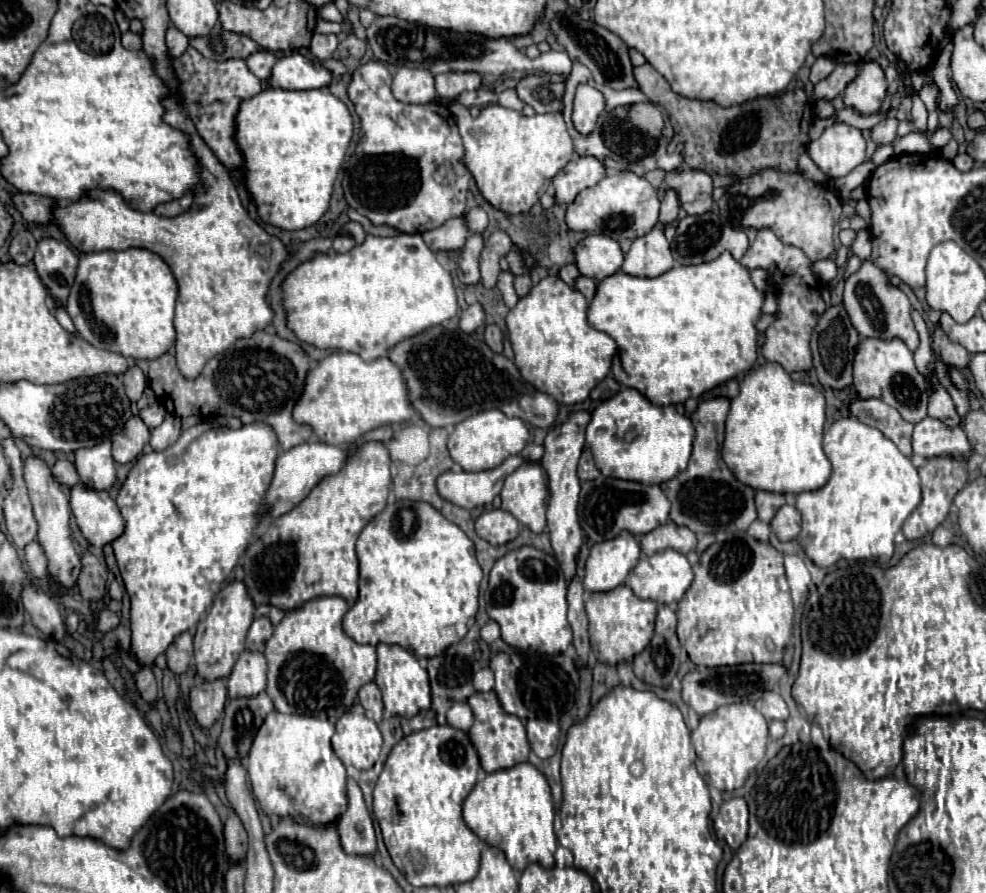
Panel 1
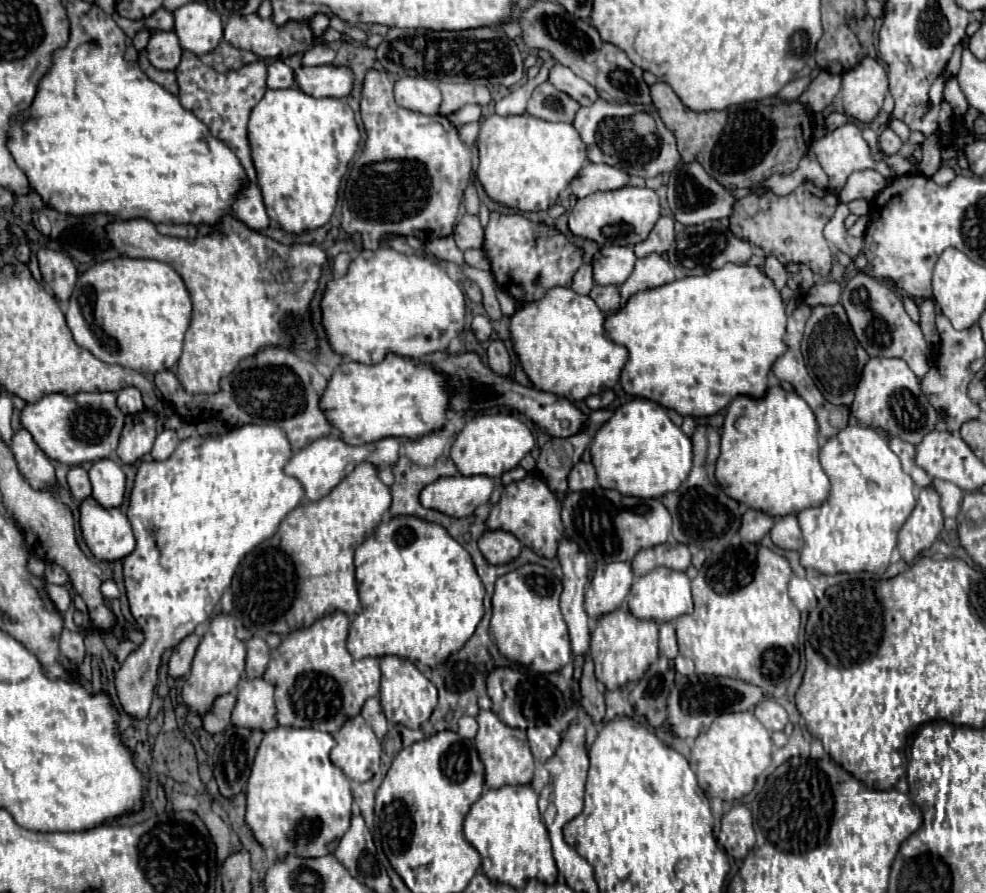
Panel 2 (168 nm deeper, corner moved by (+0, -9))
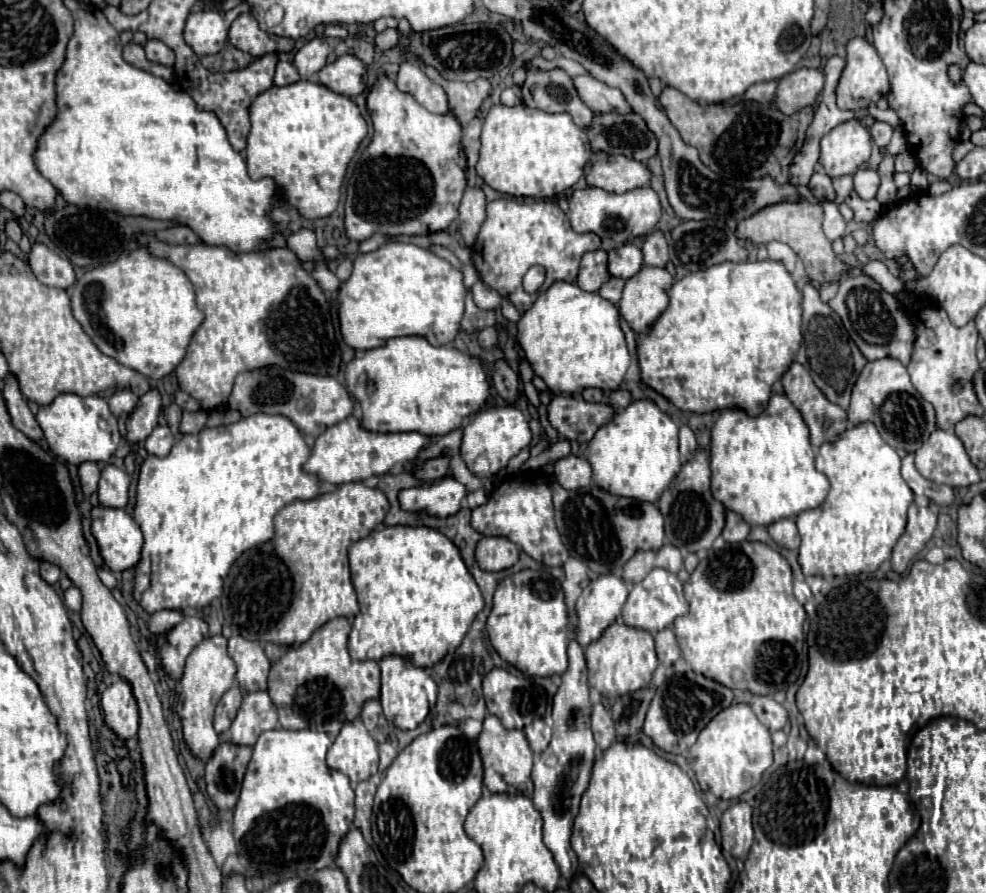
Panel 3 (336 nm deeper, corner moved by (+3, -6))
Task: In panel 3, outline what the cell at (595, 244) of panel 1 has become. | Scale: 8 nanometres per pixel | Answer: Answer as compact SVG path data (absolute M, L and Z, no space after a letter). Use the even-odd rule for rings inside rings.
M624 244L608 252L608 272L614 278L632 278L642 266L642 252L634 244Z

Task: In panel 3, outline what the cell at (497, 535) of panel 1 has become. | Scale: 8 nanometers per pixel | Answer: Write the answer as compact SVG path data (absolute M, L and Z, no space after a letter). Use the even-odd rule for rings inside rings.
M484 536L476 546L476 562L488 572L510 568L518 562L518 546L502 536Z

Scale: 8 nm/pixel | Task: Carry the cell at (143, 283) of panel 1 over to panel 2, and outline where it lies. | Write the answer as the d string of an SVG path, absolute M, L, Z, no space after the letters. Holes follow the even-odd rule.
M117 257L89 267L77 279L65 315L77 345L91 351L97 359L139 373L159 373L179 361L191 311L189 291L171 265Z

